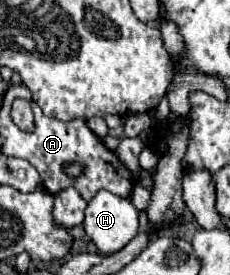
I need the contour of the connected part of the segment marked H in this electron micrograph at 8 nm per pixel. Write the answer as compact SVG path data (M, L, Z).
M99 190L85 208L85 222L83 228L91 242L97 246L101 254L115 254L125 248L139 232L139 212L131 204L131 200L121 200L119 196L111 194L109 190Z

